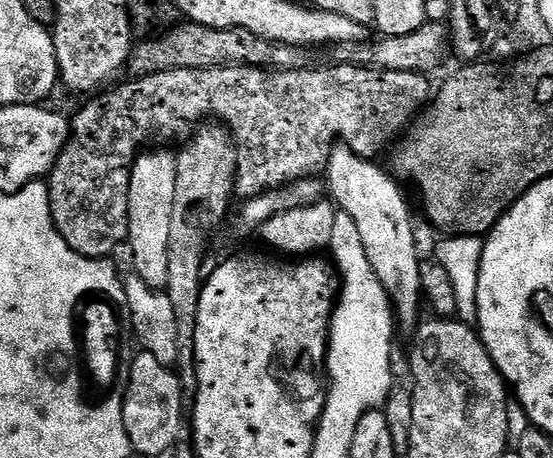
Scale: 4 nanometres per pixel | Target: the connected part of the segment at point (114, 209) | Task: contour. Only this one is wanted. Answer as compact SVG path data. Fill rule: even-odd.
M335 63L329 66L329 69L259 69L253 65L221 69L179 69L128 79L125 85L117 84L85 100L88 102L77 111L76 118L73 121L71 118L68 142L64 144L56 166L46 178L50 211L56 230L62 235L62 239L66 239L66 243L70 243L70 247L83 257L107 258L112 255L108 253L114 252L119 245L123 246L127 242L130 175L132 165L142 152L140 144L143 141L172 141L175 137L188 139L201 123L215 119L227 126L235 138L235 192L241 198L251 199L323 174L337 144L336 137L341 137L344 140L341 142L347 149L354 151L354 155L369 159L379 158L379 153L388 144L391 146L398 135L407 130L413 118L429 104L429 78L423 73L363 69L357 65Z

